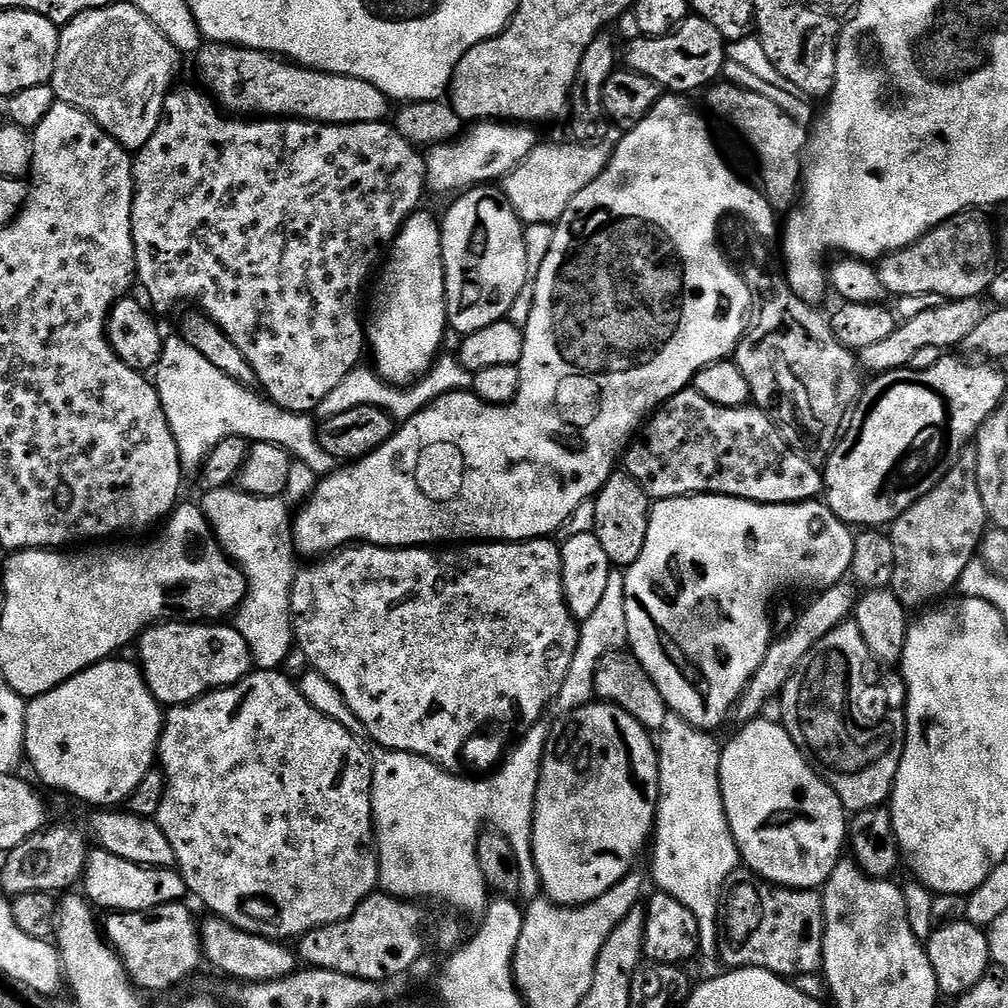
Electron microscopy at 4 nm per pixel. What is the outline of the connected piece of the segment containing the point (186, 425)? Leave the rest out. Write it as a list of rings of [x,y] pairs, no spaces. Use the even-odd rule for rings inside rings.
[[[178,334],[165,339],[162,358],[154,369],[154,383],[162,410],[166,410],[166,422],[170,422],[174,442],[178,442],[180,465],[185,473],[199,473],[210,450],[218,446],[222,438],[235,436],[249,442],[276,444],[287,450],[289,456],[306,462],[320,478],[335,472],[338,467],[334,457],[322,450],[318,424],[311,415],[280,408],[259,391],[234,382],[234,378],[222,374],[218,366],[206,362],[206,358]]]

